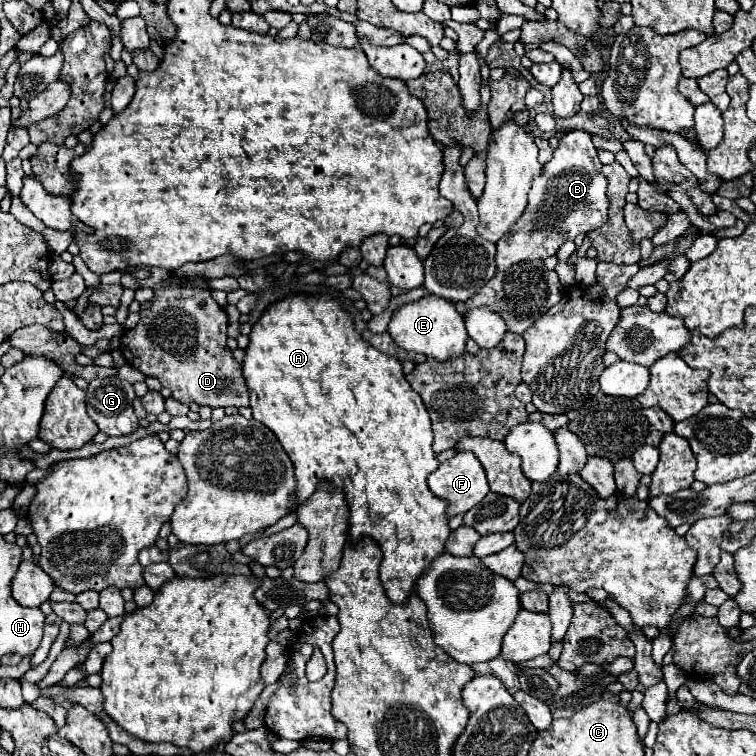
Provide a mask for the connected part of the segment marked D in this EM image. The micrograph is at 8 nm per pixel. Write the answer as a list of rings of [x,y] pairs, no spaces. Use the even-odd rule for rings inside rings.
[[[194,281],[188,287],[160,287],[156,299],[152,301],[152,309],[140,311],[140,321],[134,329],[126,331],[120,337],[120,351],[124,359],[142,371],[148,377],[156,377],[162,387],[172,391],[172,397],[184,405],[198,403],[208,407],[248,407],[248,389],[242,377],[242,365],[234,359],[232,351],[226,347],[226,329],[228,317],[226,311],[212,299],[210,289],[204,287],[202,281]]]

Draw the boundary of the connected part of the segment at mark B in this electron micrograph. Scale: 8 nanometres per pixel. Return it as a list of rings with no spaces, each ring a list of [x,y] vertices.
[[[576,129],[560,139],[552,159],[542,167],[542,173],[534,179],[528,193],[528,207],[516,221],[514,229],[496,243],[496,271],[502,273],[522,261],[544,261],[576,235],[602,227],[608,219],[606,177],[602,175],[602,163],[598,149],[592,143],[590,133]]]

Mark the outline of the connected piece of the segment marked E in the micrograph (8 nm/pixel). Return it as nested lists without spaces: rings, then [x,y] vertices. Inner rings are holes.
[[[430,293],[414,303],[402,305],[392,315],[388,333],[392,335],[392,339],[398,347],[402,347],[406,351],[422,353],[426,357],[434,357],[436,361],[448,361],[448,359],[454,359],[454,357],[460,357],[462,353],[466,353],[468,333],[464,327],[464,317],[458,313],[458,309],[450,301],[446,301],[442,297],[434,297]]]

